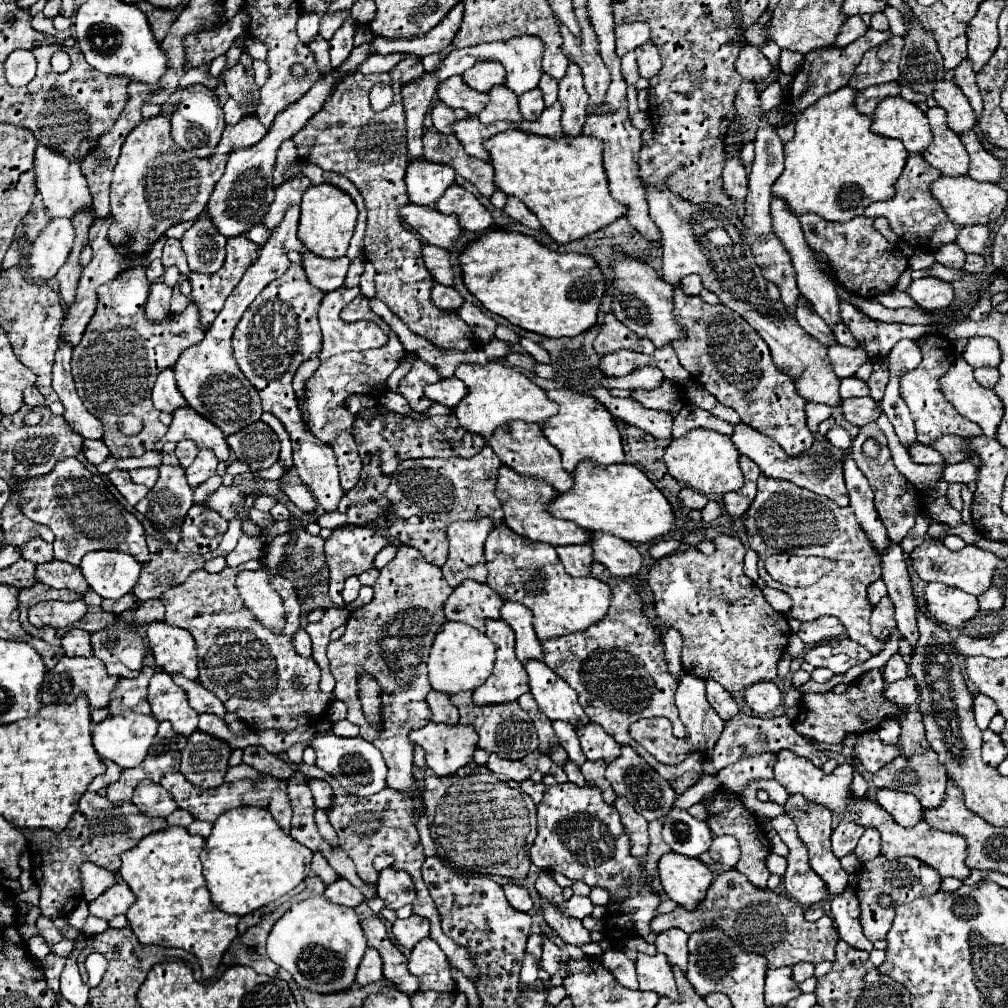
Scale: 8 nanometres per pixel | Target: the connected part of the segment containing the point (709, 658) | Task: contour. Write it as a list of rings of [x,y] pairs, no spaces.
[[[717,535],[713,539],[713,555],[703,555],[699,549],[689,547],[681,553],[665,555],[657,561],[647,577],[653,591],[657,625],[677,627],[683,635],[683,667],[689,675],[719,681],[727,691],[741,691],[757,681],[773,681],[777,677],[777,661],[783,657],[789,641],[789,625],[785,615],[777,613],[765,599],[761,589],[743,573],[745,545],[737,537]]]

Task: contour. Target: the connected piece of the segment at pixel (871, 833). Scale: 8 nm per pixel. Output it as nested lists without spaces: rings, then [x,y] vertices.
[[[869,827],[869,829],[865,829],[865,833],[859,839],[859,843],[855,847],[855,855],[859,857],[859,861],[873,859],[875,853],[879,851],[879,845],[881,845],[881,839],[879,839],[877,829],[875,827]]]

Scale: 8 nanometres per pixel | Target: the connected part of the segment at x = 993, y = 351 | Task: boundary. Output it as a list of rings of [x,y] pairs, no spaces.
[[[971,337],[969,345],[963,351],[963,359],[971,367],[999,367],[1001,349],[995,339],[989,337]]]

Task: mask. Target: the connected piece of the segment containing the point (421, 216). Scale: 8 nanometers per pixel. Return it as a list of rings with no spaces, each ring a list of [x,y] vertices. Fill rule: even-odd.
[[[407,205],[405,209],[401,209],[401,219],[407,221],[429,245],[435,247],[449,249],[461,237],[457,215],[443,215],[437,209]]]

